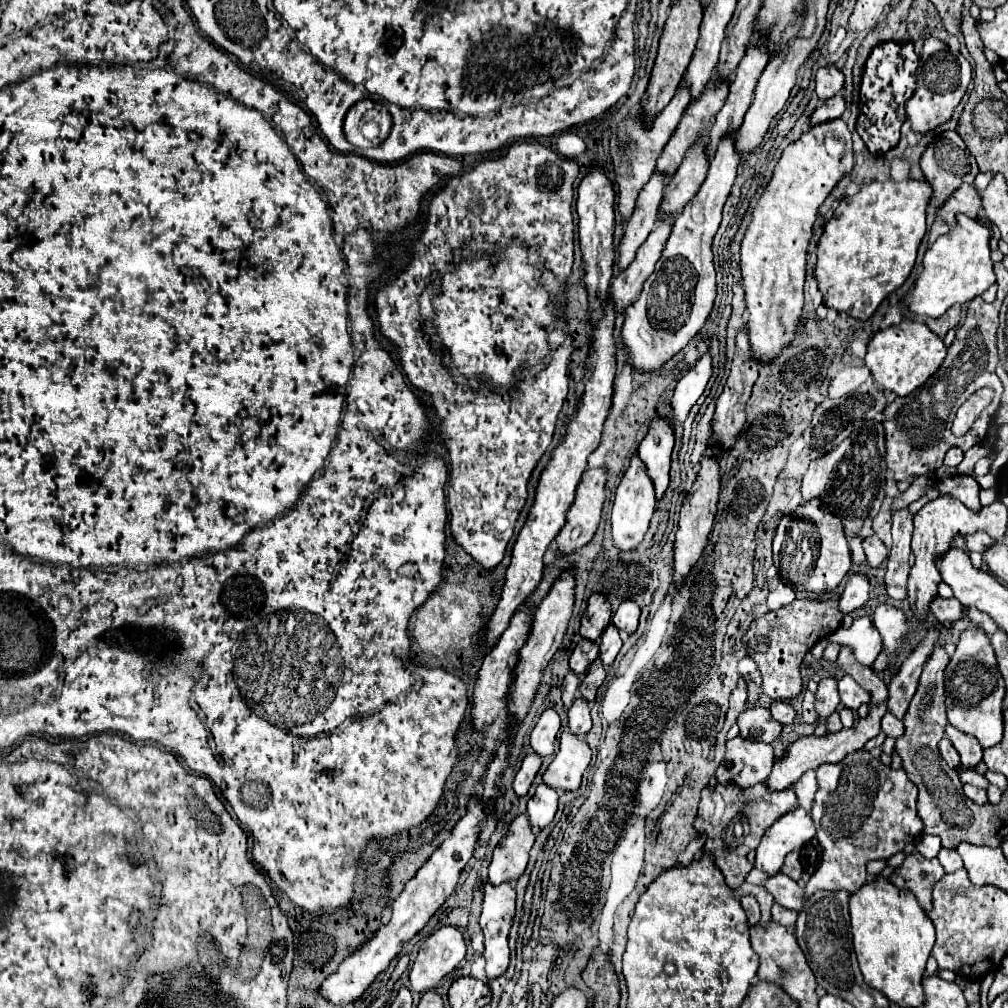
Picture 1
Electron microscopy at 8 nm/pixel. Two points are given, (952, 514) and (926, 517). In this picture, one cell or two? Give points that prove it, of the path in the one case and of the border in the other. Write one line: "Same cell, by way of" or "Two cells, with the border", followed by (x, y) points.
Same cell, by way of (941, 519)

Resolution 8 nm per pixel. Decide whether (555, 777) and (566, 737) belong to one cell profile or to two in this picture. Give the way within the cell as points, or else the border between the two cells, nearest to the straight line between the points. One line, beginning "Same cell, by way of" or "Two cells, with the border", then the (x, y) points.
Same cell, by way of (562, 757)

